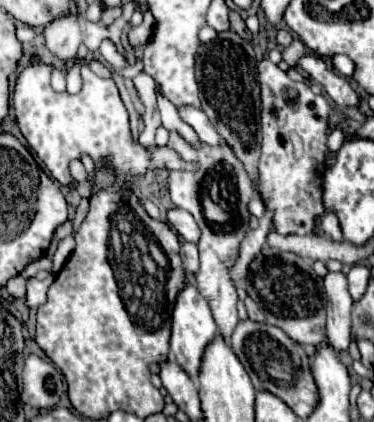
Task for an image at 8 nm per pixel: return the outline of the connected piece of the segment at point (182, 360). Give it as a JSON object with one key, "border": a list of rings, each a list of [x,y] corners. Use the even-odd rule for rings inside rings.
{"border":[[[184,284],[182,290],[180,290],[180,294],[178,294],[174,312],[172,312],[170,350],[172,350],[174,358],[176,358],[176,362],[182,364],[182,370],[184,370],[188,376],[192,376],[192,378],[198,376],[198,372],[200,372],[200,362],[202,362],[206,344],[210,344],[210,340],[214,340],[214,336],[216,336],[216,324],[214,324],[214,320],[212,320],[208,302],[200,296],[200,292],[198,292],[196,286]]]}

